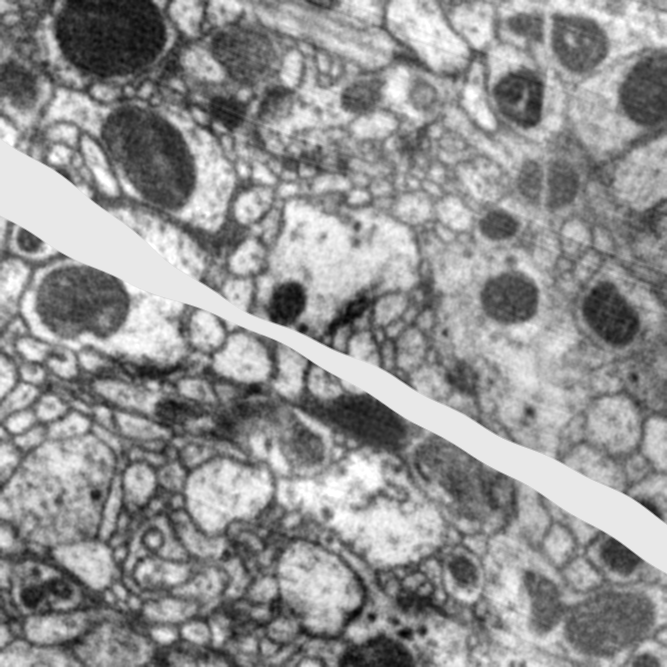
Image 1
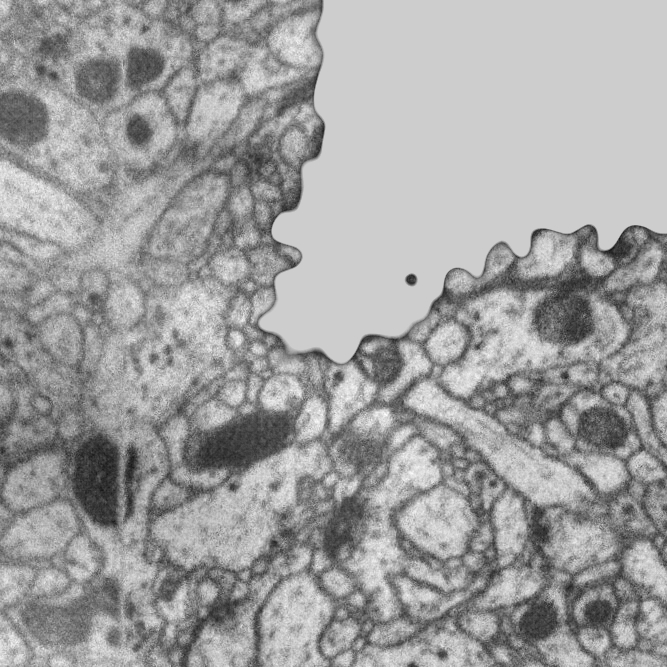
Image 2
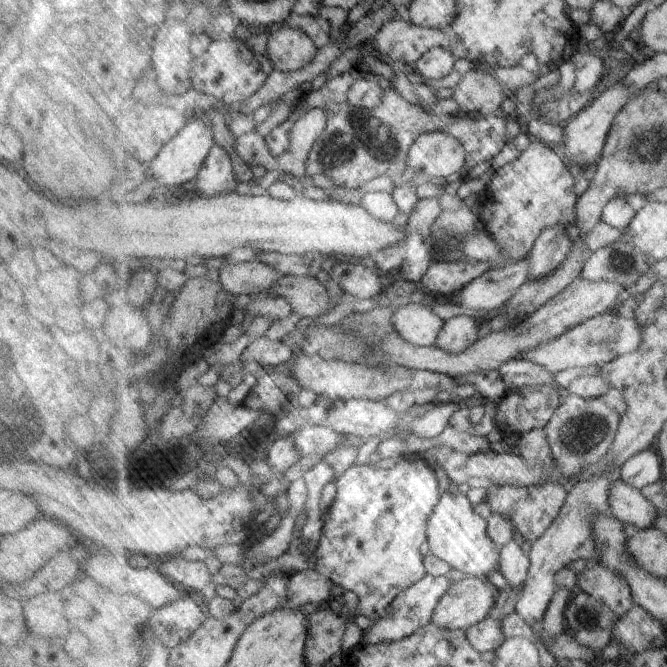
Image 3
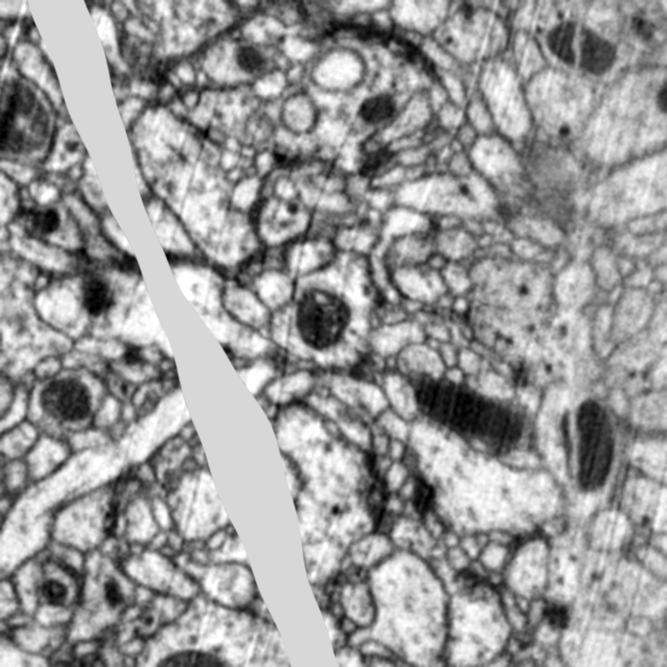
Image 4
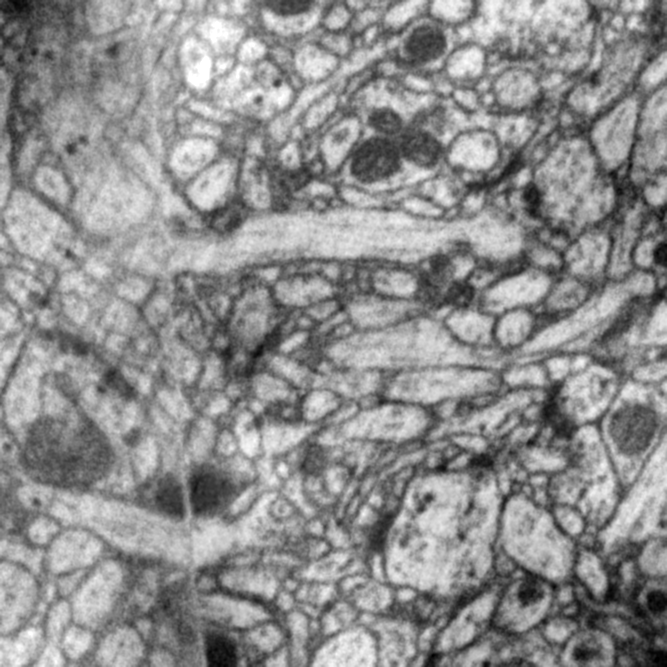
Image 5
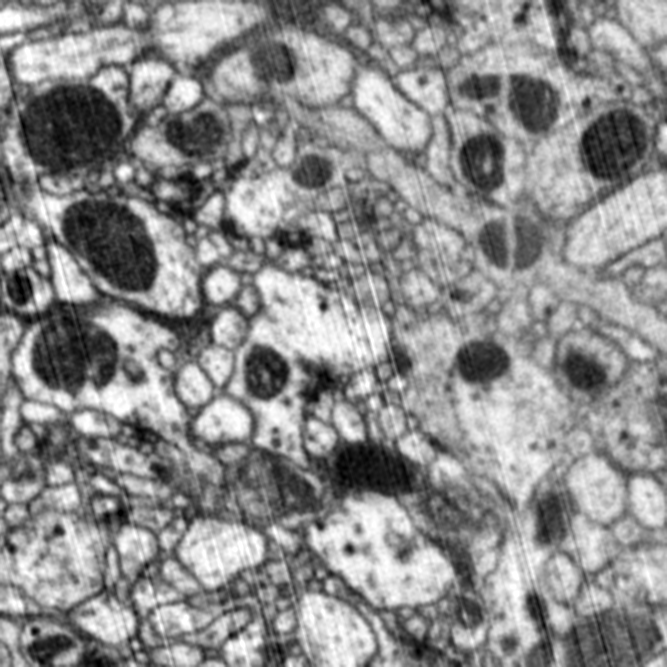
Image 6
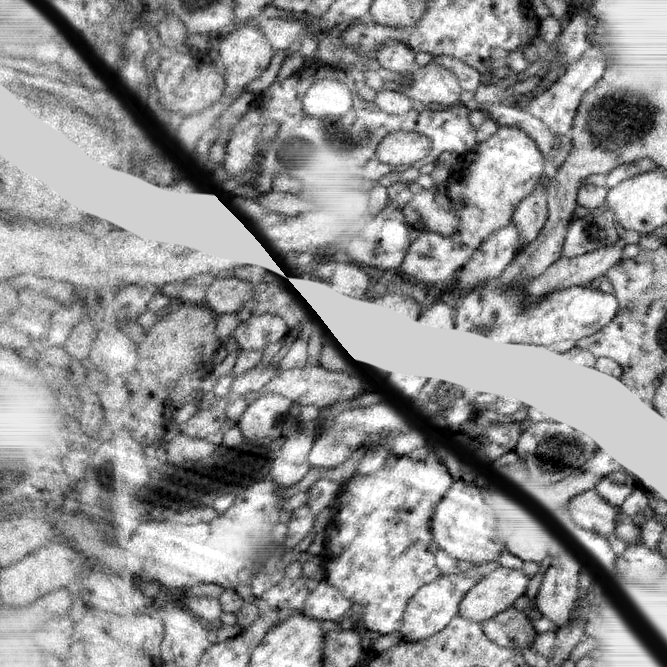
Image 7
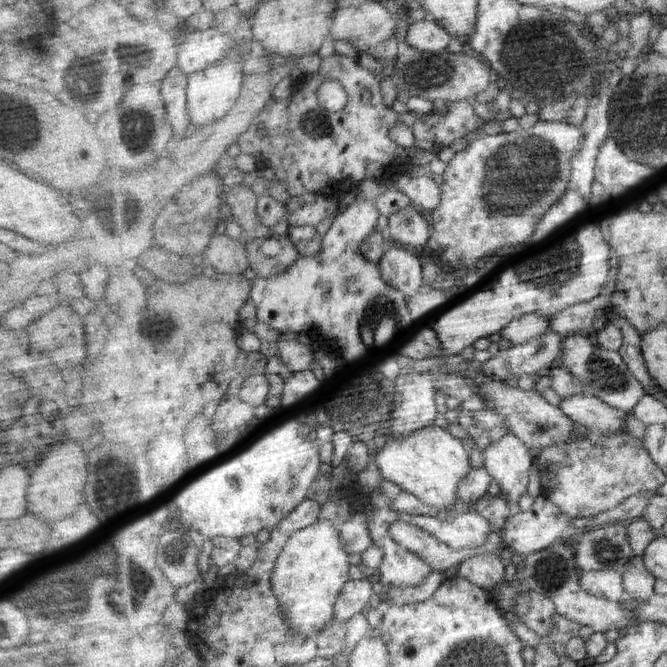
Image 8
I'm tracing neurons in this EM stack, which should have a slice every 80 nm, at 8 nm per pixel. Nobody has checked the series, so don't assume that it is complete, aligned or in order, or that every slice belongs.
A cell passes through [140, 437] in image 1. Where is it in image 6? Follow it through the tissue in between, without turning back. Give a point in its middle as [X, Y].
[139, 488]

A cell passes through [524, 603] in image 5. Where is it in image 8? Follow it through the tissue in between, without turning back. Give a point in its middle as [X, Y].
[546, 523]

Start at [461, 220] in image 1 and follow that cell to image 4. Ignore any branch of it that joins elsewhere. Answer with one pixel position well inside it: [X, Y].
[455, 244]

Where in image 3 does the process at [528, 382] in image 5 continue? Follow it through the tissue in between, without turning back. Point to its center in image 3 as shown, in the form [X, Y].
[489, 385]

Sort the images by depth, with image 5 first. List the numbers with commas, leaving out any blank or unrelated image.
5, 3, 7, 4, 2, 8, 6, 1

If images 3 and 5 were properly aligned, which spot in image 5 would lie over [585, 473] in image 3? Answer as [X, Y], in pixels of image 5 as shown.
[648, 458]

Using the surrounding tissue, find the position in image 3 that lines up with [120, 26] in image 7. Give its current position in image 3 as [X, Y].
[167, 11]

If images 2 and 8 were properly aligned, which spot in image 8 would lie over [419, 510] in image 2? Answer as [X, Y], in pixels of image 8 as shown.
[414, 456]

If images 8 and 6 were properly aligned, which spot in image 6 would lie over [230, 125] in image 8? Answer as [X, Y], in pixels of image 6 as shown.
[392, 166]

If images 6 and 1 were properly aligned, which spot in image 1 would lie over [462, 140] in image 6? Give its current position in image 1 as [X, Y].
[502, 75]

